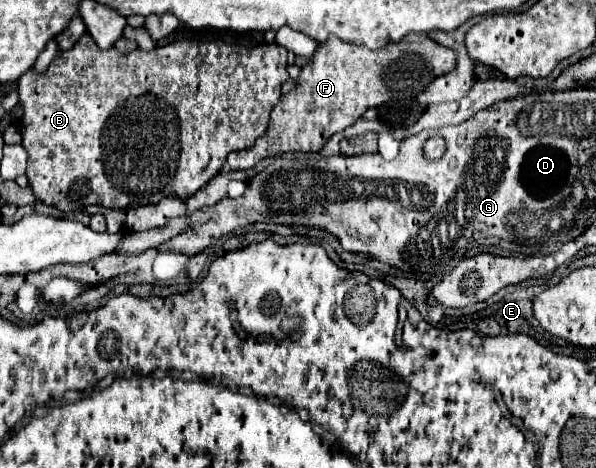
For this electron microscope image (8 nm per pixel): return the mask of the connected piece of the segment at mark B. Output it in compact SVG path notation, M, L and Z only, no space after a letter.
M83 34L79 42L71 50L61 50L55 60L49 64L47 72L39 74L33 68L19 78L19 102L23 106L23 120L21 120L21 136L23 146L29 152L27 162L27 178L29 186L37 200L47 206L57 208L59 212L75 212L83 210L83 206L101 204L107 208L131 210L135 206L155 204L165 196L177 194L179 198L187 200L193 196L201 186L205 186L213 176L219 174L225 156L243 148L253 146L253 142L267 130L269 114L273 106L281 98L281 86L289 78L287 74L287 48L279 44L263 44L263 46L239 46L229 44L223 40L177 40L165 46L159 46L151 52L133 50L129 54L121 54L115 46L109 50L99 50L91 34Z

